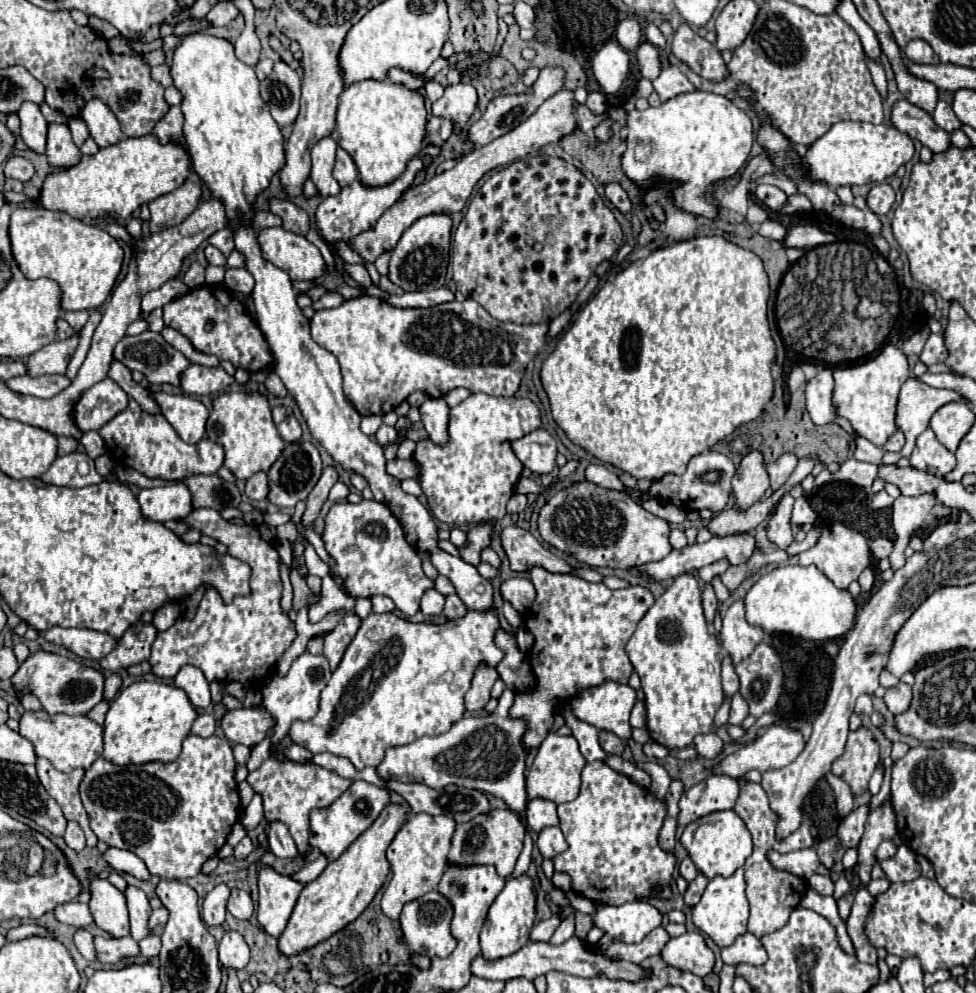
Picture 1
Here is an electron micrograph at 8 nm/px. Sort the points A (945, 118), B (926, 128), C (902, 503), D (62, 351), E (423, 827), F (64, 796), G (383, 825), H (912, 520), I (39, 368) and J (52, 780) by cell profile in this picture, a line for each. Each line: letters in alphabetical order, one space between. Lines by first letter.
A
B
C H
D I
E
F J
G

